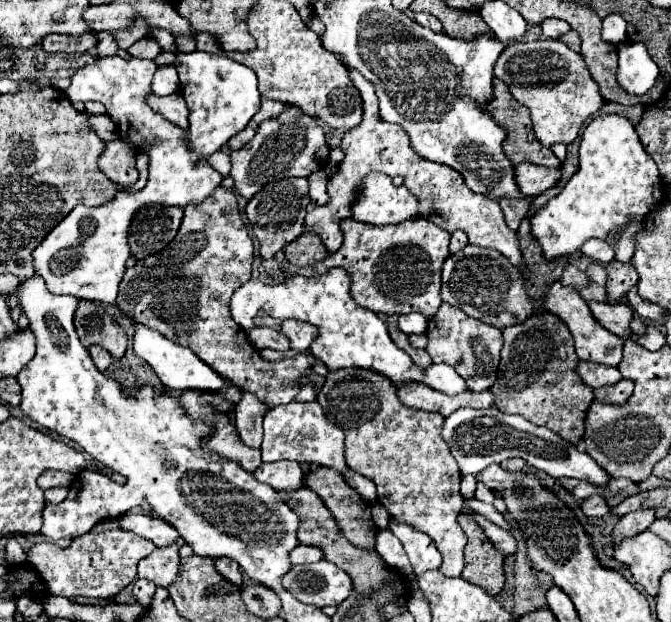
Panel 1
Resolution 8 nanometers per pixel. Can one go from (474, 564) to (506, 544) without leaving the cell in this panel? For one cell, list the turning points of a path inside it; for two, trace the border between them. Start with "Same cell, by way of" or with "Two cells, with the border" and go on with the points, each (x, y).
Two cells, with the border (462, 512), (474, 515), (474, 518), (482, 524), (482, 528), (485, 530), (489, 541), (492, 541), (495, 544), (496, 550), (499, 550), (505, 557)

